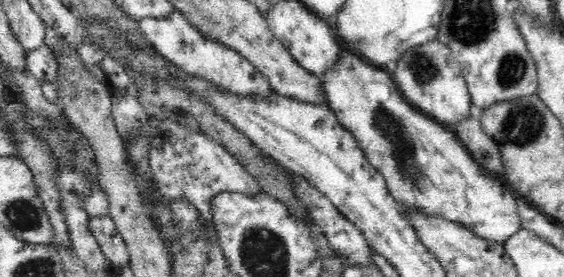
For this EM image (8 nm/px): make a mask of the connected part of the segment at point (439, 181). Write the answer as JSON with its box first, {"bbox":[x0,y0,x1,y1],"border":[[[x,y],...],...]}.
{"bbox":[321,46,522,244],"border":[[[341,46],[337,62],[324,70],[321,79],[327,105],[337,115],[339,123],[353,133],[369,164],[385,177],[389,192],[397,202],[413,207],[419,213],[459,223],[479,238],[503,244],[522,228],[517,193],[509,190],[511,187],[508,185],[491,180],[489,174],[481,175],[479,163],[471,157],[454,132],[410,105],[387,70],[363,62],[359,56]]]}

